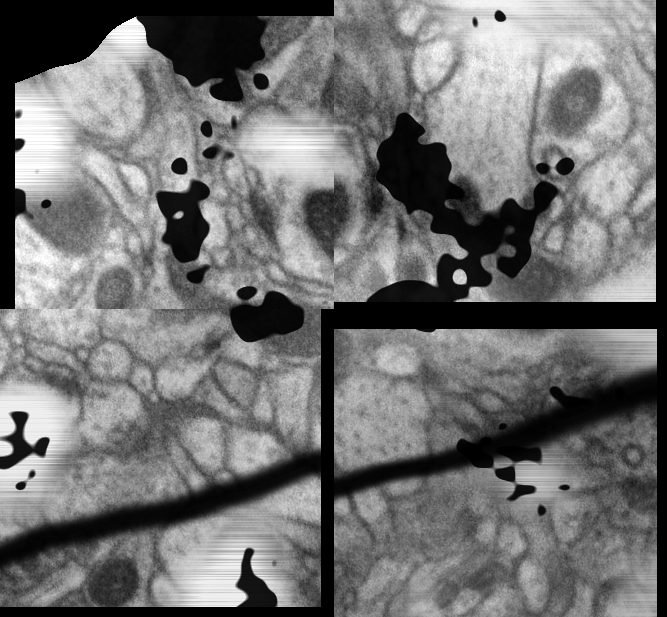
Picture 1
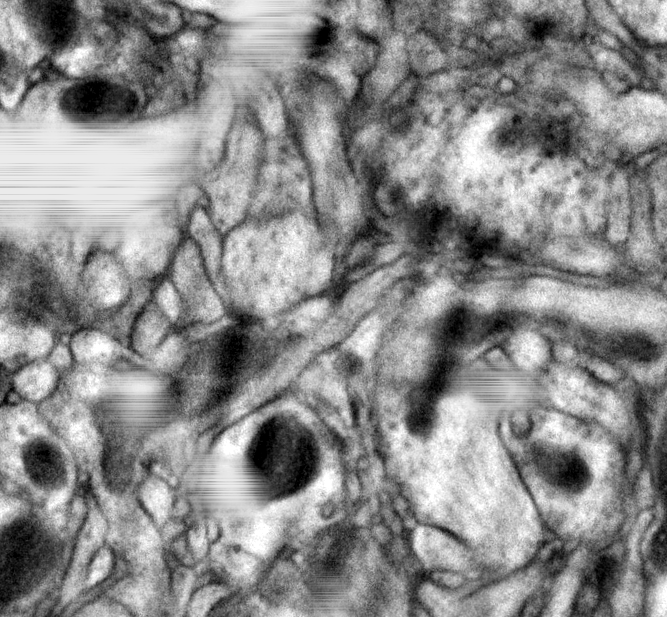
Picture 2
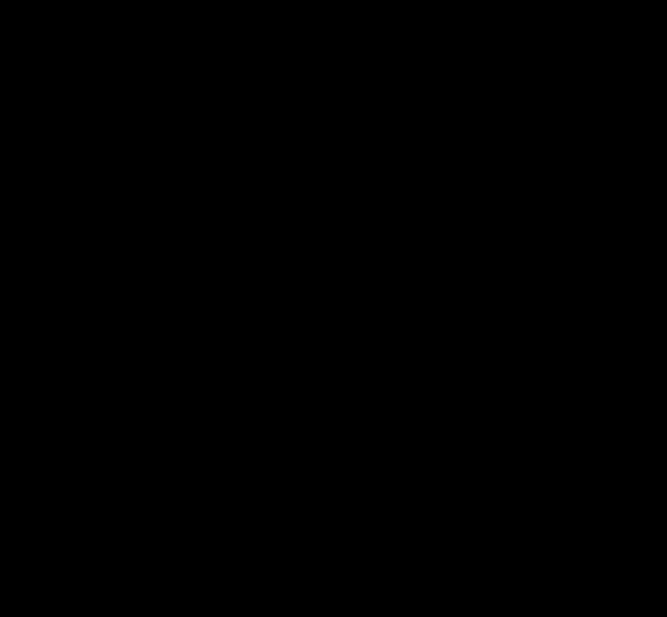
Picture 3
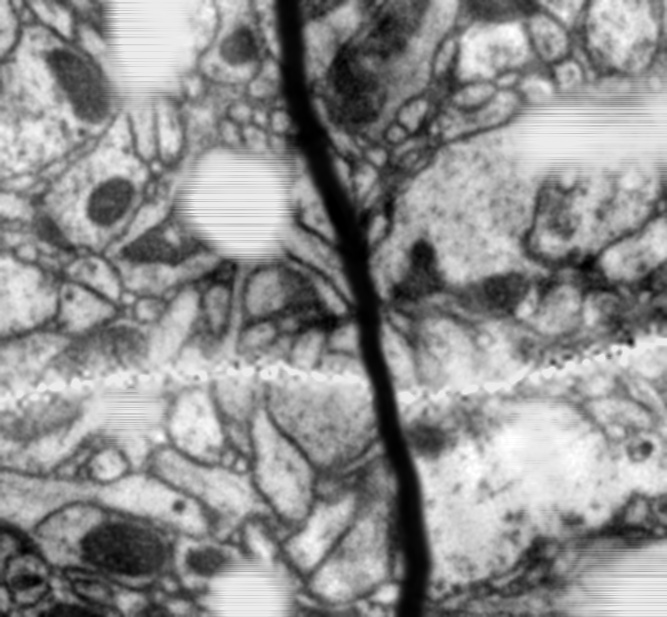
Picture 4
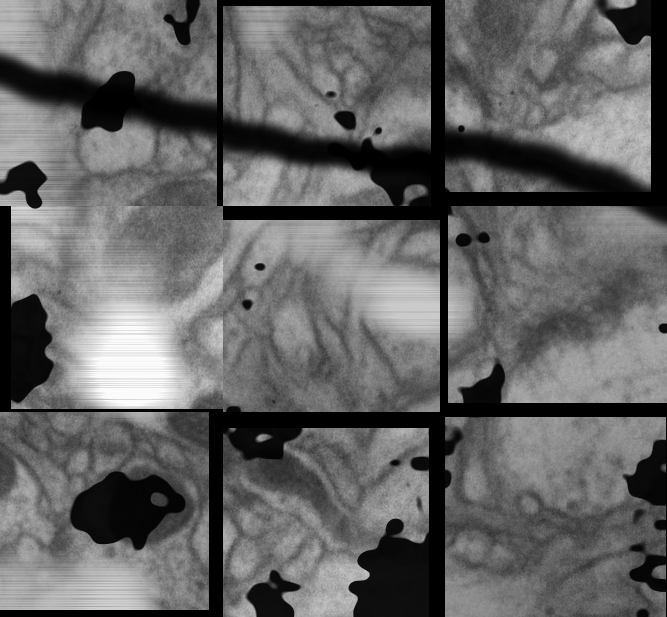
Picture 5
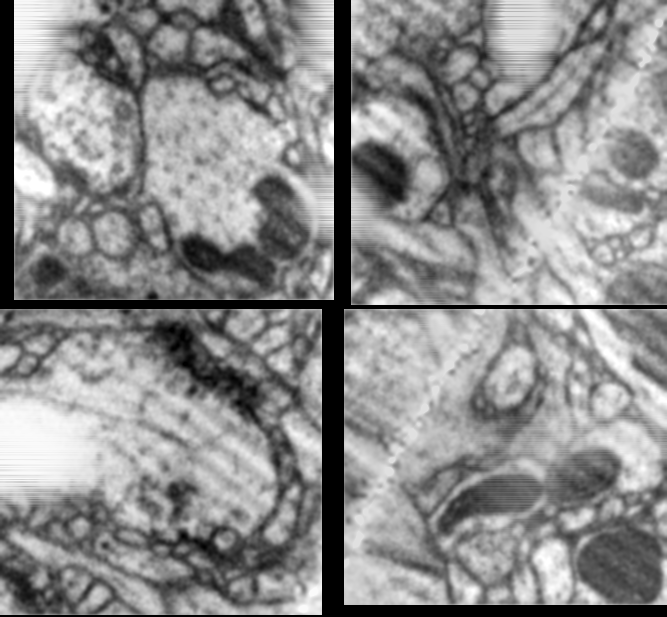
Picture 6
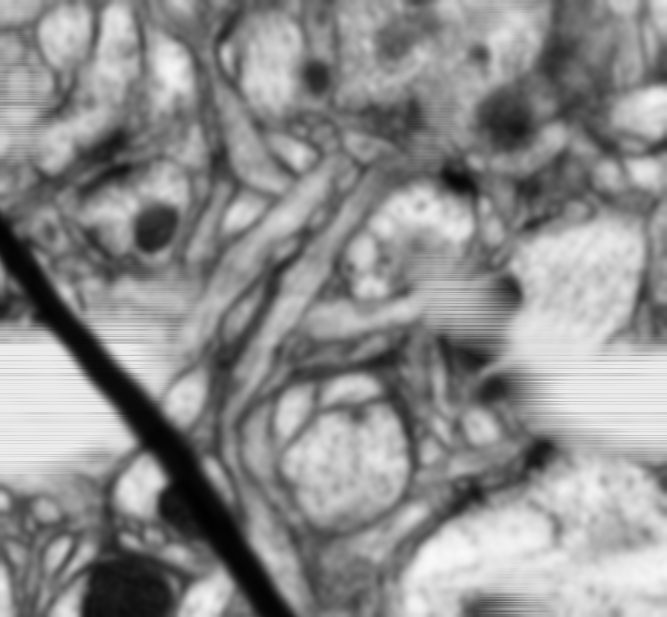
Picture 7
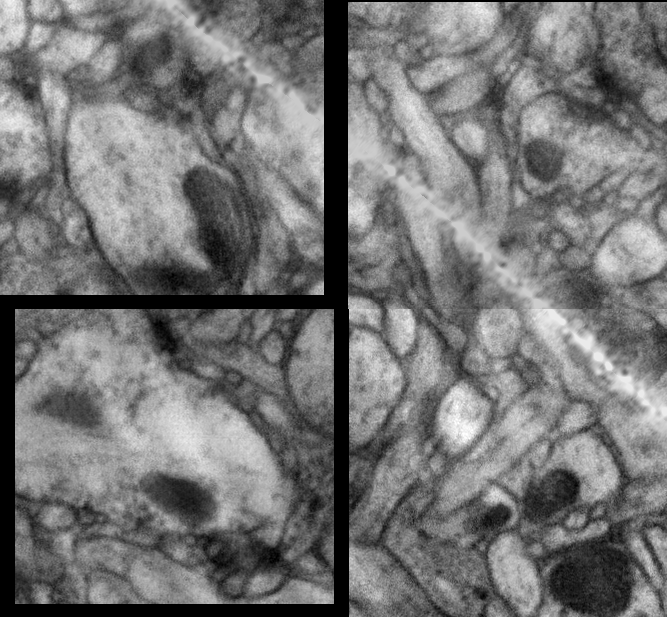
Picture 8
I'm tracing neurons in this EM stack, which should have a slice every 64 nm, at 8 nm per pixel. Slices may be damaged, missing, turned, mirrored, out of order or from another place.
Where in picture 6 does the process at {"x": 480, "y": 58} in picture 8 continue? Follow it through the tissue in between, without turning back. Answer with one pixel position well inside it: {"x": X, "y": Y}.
{"x": 499, "y": 97}

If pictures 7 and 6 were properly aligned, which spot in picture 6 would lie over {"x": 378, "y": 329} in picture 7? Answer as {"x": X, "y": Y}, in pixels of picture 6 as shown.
{"x": 392, "y": 248}

